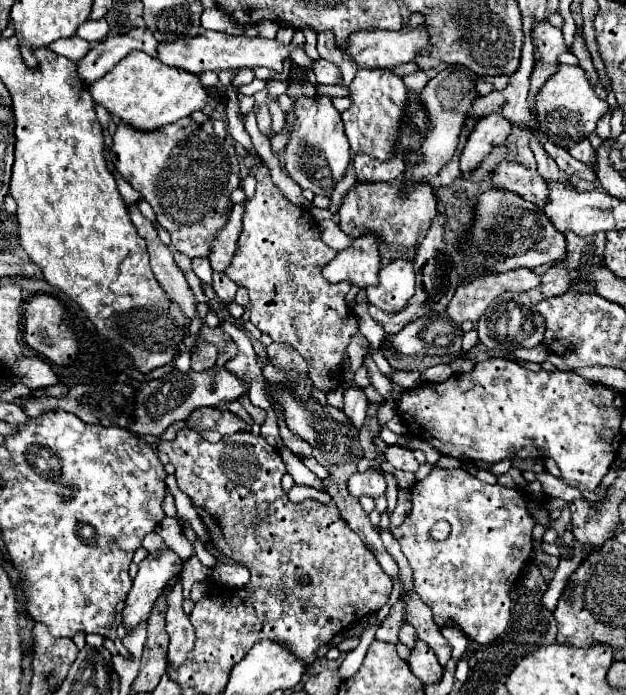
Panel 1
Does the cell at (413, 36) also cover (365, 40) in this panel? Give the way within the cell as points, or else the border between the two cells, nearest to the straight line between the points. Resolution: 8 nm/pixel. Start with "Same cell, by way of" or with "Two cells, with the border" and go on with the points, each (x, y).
Same cell, by way of (389, 40)

